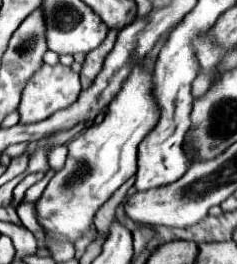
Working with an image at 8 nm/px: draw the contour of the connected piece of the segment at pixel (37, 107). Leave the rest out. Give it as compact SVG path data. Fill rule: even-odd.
M42 64L42 68L26 82L18 106L20 122L32 124L46 120L54 112L70 106L80 94L80 76L64 64Z

